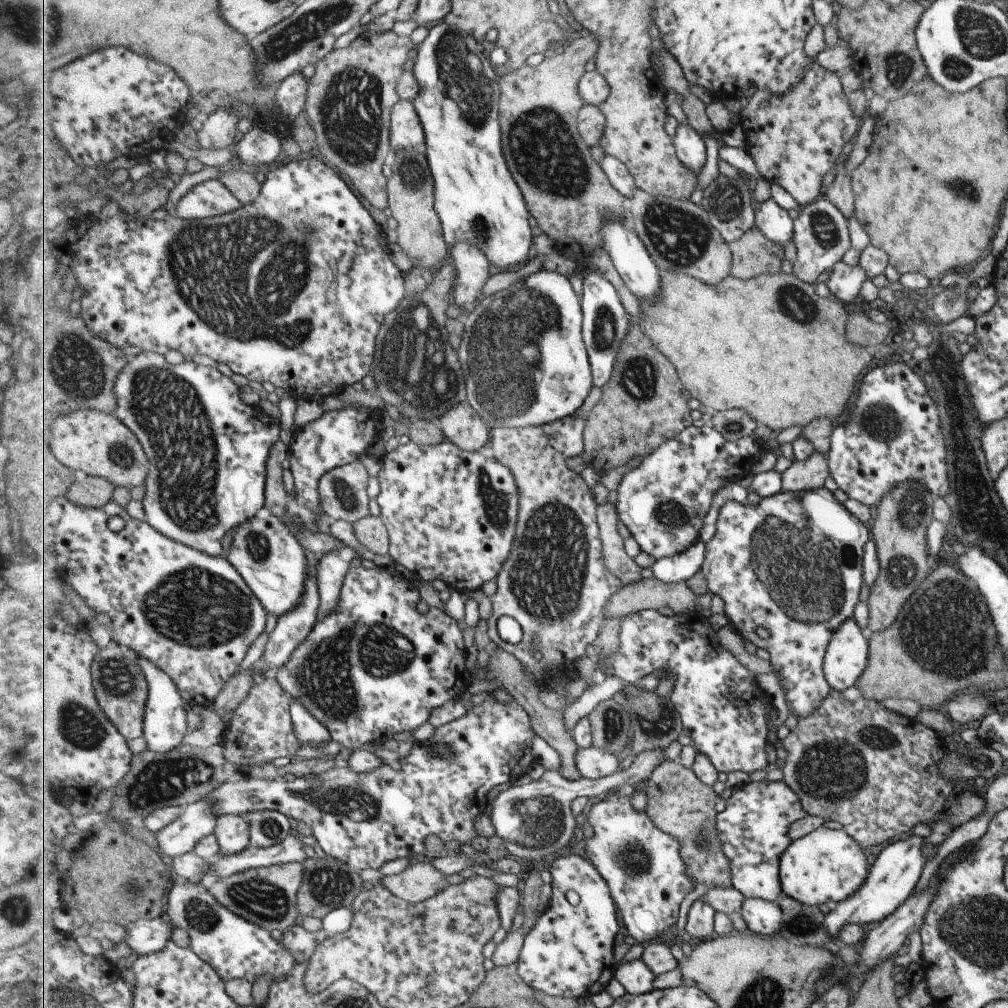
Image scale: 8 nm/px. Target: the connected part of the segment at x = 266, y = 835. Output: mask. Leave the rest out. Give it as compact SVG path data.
M253 811L247 814L251 847L265 848L281 844L294 829L294 821L283 812Z

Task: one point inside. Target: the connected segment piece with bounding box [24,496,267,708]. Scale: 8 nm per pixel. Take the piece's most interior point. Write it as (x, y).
(192, 614)

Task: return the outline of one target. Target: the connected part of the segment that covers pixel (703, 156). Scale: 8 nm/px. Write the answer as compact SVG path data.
M688 122L687 124L678 124L674 136L676 153L681 162L697 175L707 162L707 144L699 135Z

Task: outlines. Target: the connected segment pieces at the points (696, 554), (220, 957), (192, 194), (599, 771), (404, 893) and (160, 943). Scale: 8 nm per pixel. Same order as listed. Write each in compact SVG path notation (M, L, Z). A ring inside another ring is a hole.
M697 542L688 551L677 556L662 558L651 566L653 577L666 583L677 584L693 578L705 564L707 543Z
M179 878L169 895L169 912L167 916L175 927L187 932L190 937L189 946L197 953L197 956L201 957L201 960L212 965L224 981L237 978L237 980L247 980L247 982L255 984L259 978L271 976L273 984L275 980L285 978L287 974L291 974L293 968L295 968L297 960L295 960L293 952L289 952L283 946L282 941L275 940L271 936L270 930L265 927L259 926L243 918L243 916L239 916L233 910L229 910L227 906L223 906L213 894L210 894L209 883L207 882Z
M211 179L186 192L176 206L179 218L203 220L235 212L241 201L221 179Z
M579 748L575 764L577 764L580 778L597 780L611 776L621 769L621 758L622 756L601 748Z
M429 858L415 861L407 870L395 876L387 875L382 884L385 884L395 896L419 904L434 896L441 890L449 888L447 874L443 874Z
M165 918L155 920L139 920L131 928L127 927L128 946L135 952L135 956L161 952L171 942L171 932L174 926Z

